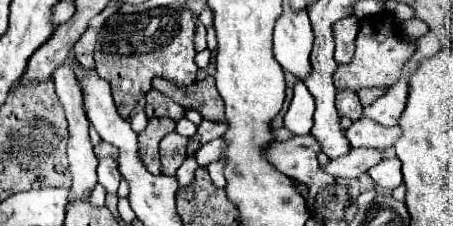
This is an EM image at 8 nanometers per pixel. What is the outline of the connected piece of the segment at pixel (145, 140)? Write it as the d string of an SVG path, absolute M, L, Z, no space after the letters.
M156 117L156 119L150 119L144 133L138 135L140 157L142 157L144 165L146 165L146 169L150 173L154 173L154 175L162 175L158 145L160 145L162 137L168 135L170 131L174 131L174 129L176 129L176 121L172 121L168 117Z

